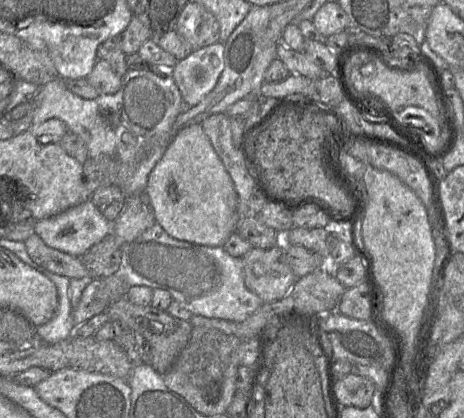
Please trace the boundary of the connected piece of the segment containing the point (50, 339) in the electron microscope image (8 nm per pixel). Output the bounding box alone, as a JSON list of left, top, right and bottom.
[22,242,75,344]

